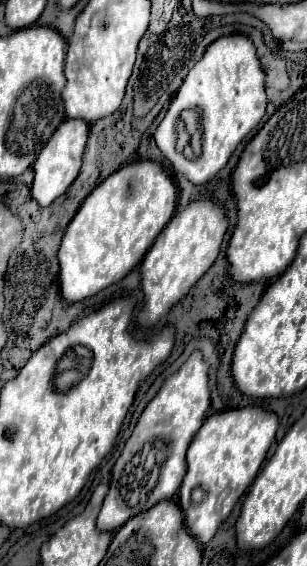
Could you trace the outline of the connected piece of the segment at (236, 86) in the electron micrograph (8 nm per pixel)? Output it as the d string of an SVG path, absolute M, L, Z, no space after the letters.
M243 34L221 36L189 70L155 132L155 142L177 172L185 174L193 184L205 184L257 128L265 108L265 72L253 42Z

